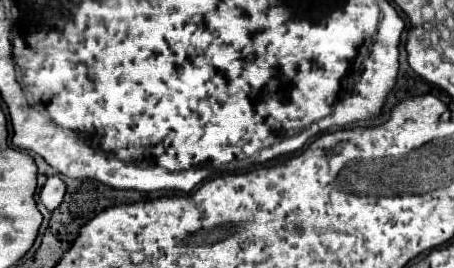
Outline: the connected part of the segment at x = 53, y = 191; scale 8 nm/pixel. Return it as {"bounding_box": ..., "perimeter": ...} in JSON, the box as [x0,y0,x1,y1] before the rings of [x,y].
{"bounding_box":[39,176,65,210],"perimeter":[[[51,176],[51,178],[47,178],[45,186],[41,188],[39,198],[41,198],[41,202],[45,204],[47,210],[55,210],[55,208],[61,204],[63,194],[65,194],[65,184],[63,184],[63,180],[61,180],[59,176]]]}

